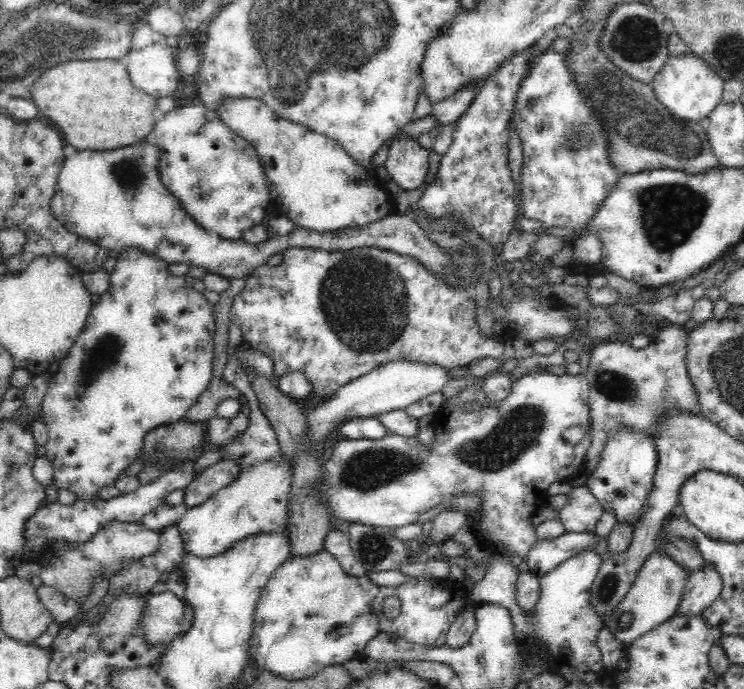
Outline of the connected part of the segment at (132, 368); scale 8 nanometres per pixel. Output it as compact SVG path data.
M138 248L122 250L114 268L109 272L108 290L101 294L100 301L93 305L89 319L86 320L86 326L77 336L67 355L60 360L57 369L58 375L54 375L49 381L41 404L42 422L47 425L49 431L49 438L45 445L45 458L54 466L52 487L56 490L62 488L73 492L78 500L86 500L87 502L98 500L99 491L106 486L114 486L114 482L124 474L124 470L137 459L148 431L174 424L174 422L183 419L189 408L197 402L197 398L209 386L210 379L213 378L215 326L213 305L206 300L203 293L201 294L197 289L191 287L187 277L172 276L168 272L168 263L160 260L153 253L143 252Z

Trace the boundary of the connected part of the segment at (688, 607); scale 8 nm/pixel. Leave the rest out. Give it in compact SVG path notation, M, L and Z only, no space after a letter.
M706 563L702 569L688 574L677 614L680 616L699 616L721 593L723 584L714 565Z

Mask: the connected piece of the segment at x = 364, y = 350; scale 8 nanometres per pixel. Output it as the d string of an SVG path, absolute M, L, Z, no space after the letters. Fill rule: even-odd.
M378 247L353 248L343 252L331 252L316 248L286 248L282 251L283 260L276 266L263 264L257 266L254 272L246 278L246 284L234 296L230 308L230 320L232 324L240 326L243 340L248 342L251 347L269 356L274 363L274 372L272 379L276 381L280 376L288 372L303 372L306 378L311 382L312 396L331 396L336 394L337 390L348 384L351 380L358 379L368 372L380 367L381 364L390 361L407 360L415 363L428 364L430 366L440 366L451 369L454 366L466 366L472 360L480 360L491 356L500 358L504 352L504 342L494 338L487 338L480 333L478 323L476 323L476 304L470 297L471 293L464 291L455 291L452 287L444 287L434 279L434 275L416 258L401 255L392 251L384 251Z

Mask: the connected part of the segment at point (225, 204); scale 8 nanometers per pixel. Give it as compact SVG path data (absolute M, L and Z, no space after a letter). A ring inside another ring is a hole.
M183 106L170 110L155 122L152 137L159 150L158 176L170 194L174 194L185 214L200 228L220 235L224 240L241 240L244 231L263 224L270 191L262 163L251 144L234 134L215 111L205 106Z

